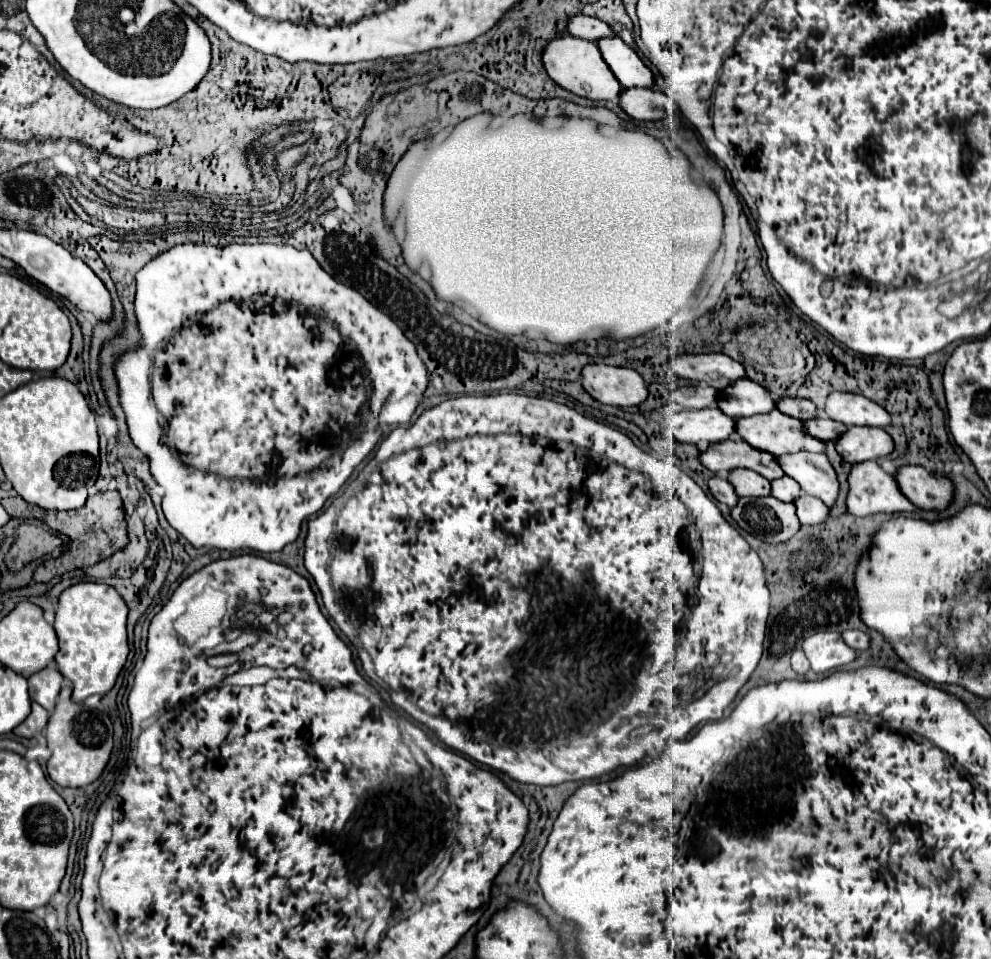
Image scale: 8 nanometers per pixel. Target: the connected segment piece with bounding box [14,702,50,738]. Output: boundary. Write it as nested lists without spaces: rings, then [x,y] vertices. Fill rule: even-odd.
[[[32,702],[32,712],[28,714],[28,718],[20,726],[14,728],[14,734],[22,736],[22,738],[32,738],[36,732],[40,732],[46,726],[48,716],[50,714],[42,706],[38,706],[36,702]]]

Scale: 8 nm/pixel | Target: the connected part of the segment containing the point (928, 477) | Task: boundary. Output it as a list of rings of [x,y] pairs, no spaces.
[[[900,466],[896,482],[902,494],[924,510],[944,510],[952,500],[952,482],[946,476],[930,474],[922,466]]]

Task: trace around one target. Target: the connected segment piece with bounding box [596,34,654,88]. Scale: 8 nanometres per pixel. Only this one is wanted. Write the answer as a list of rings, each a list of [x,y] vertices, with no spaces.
[[[614,34],[612,38],[600,38],[596,46],[600,48],[604,62],[608,62],[614,76],[622,84],[622,88],[632,88],[632,86],[652,88],[654,86],[652,72],[620,36]]]

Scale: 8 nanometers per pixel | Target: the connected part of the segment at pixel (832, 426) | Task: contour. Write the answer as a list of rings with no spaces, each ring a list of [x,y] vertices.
[[[820,414],[820,416],[812,418],[812,422],[804,422],[804,430],[808,430],[808,434],[812,434],[812,438],[836,440],[846,430],[846,426]]]

